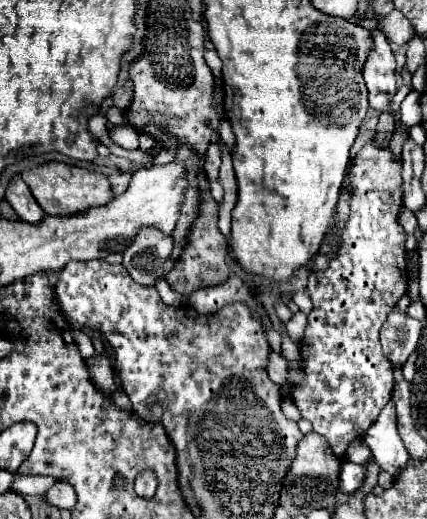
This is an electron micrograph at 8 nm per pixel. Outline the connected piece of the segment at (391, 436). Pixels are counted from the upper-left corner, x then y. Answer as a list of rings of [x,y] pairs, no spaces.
[[[389,401],[383,411],[379,413],[375,425],[365,433],[365,443],[369,445],[375,463],[391,473],[393,477],[407,465],[409,453],[397,433],[397,423],[395,423],[395,403]]]

